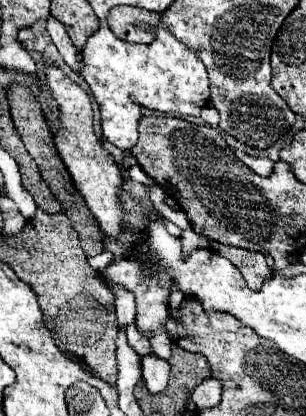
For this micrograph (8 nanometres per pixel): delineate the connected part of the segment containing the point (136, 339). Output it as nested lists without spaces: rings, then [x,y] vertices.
[[[130,323],[126,327],[126,333],[128,333],[128,343],[130,347],[136,351],[141,356],[146,356],[151,354],[151,347],[148,341],[148,335],[143,335],[138,331],[136,323]]]

